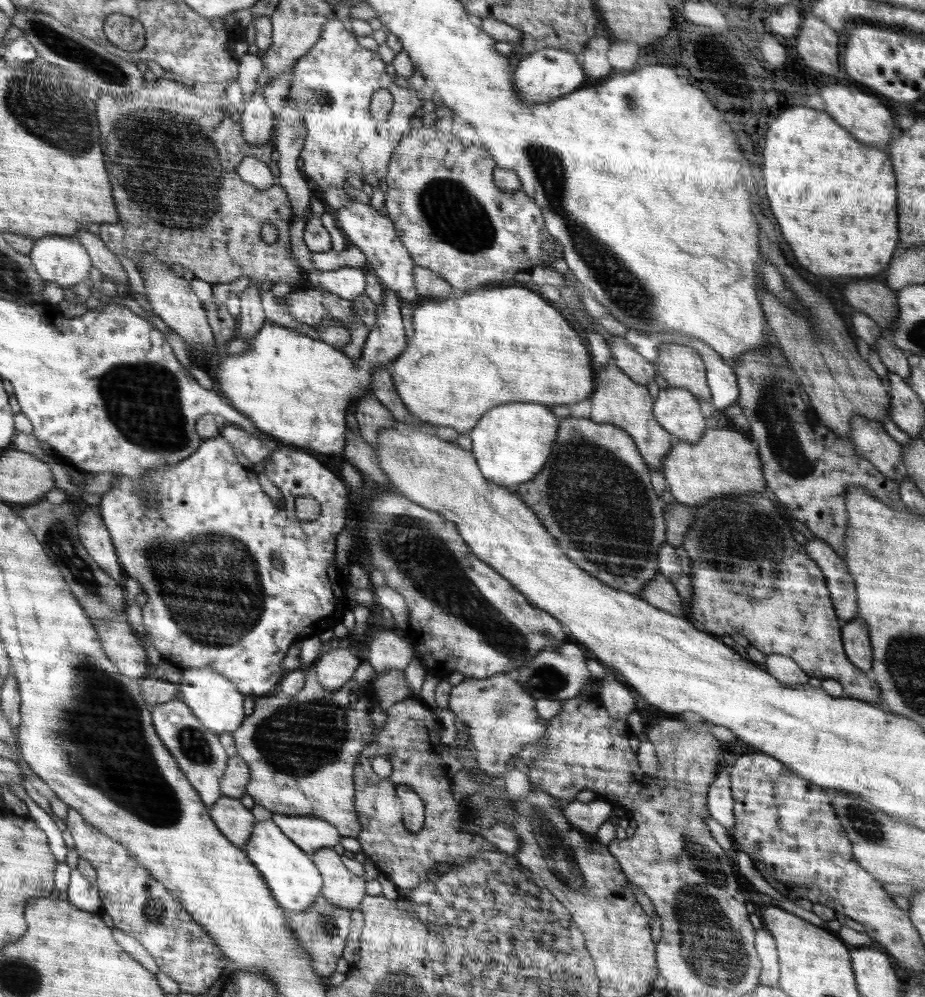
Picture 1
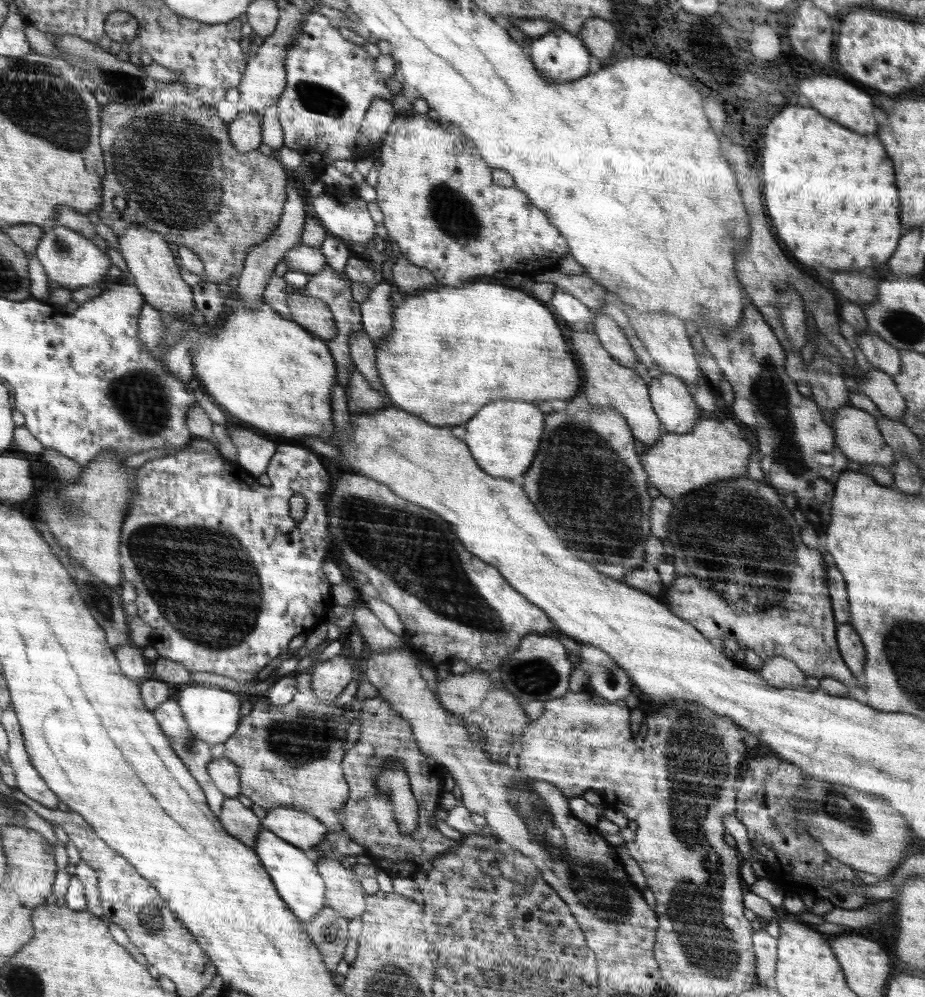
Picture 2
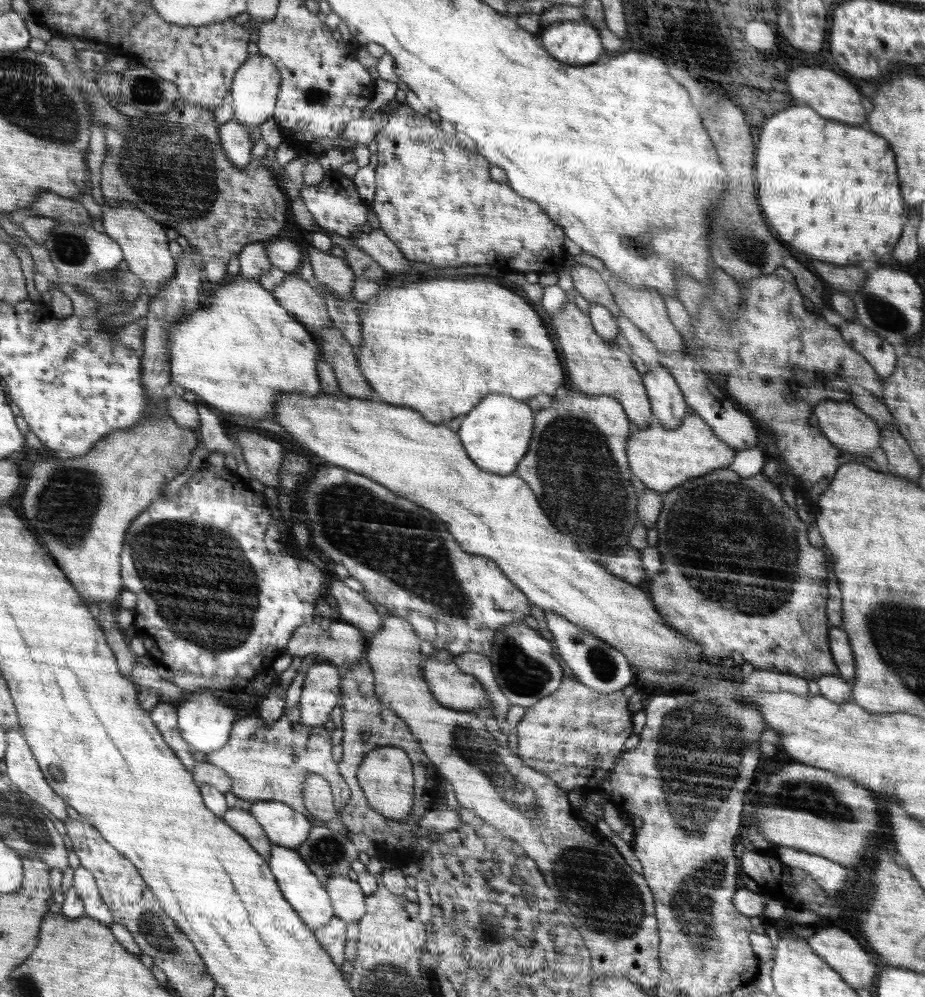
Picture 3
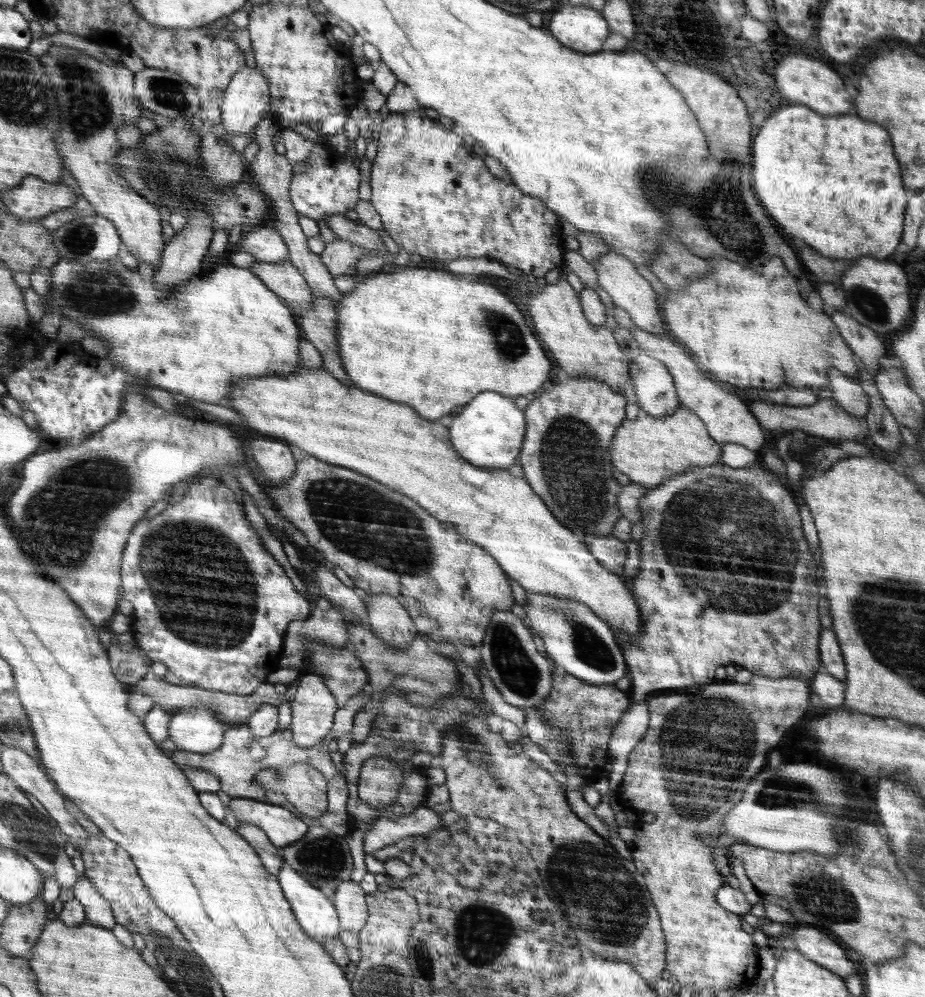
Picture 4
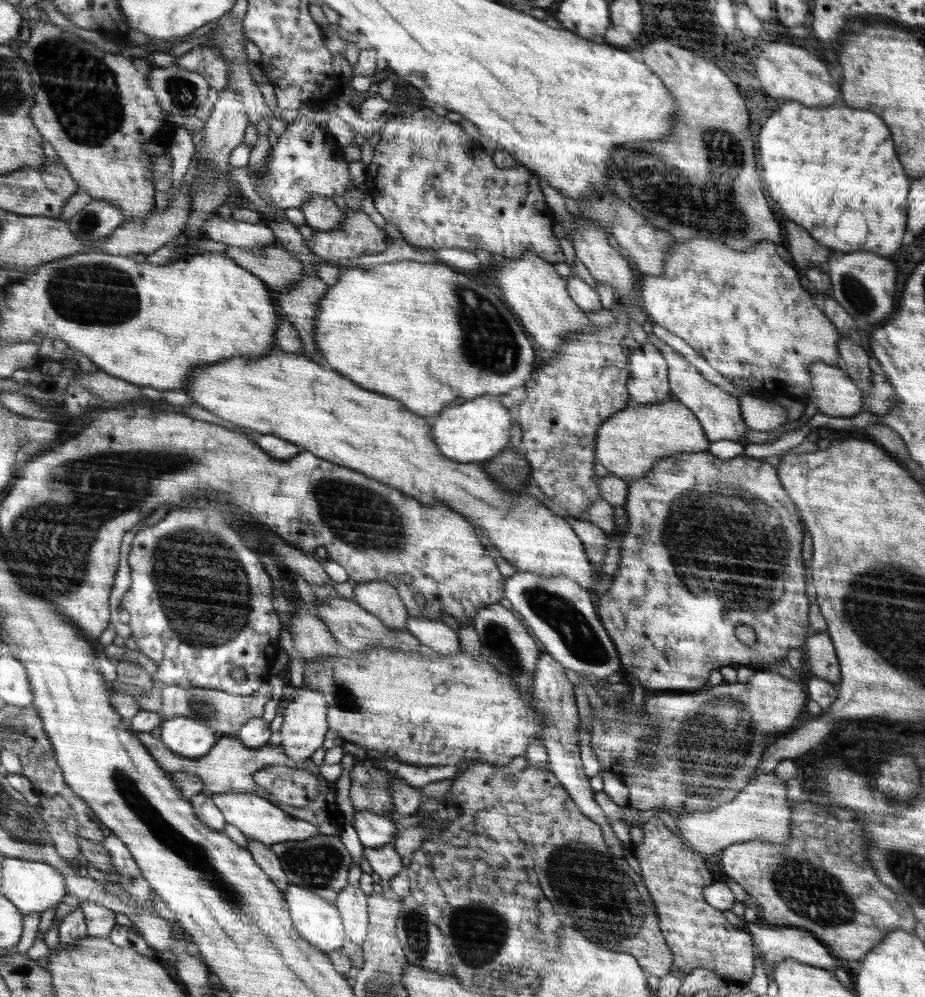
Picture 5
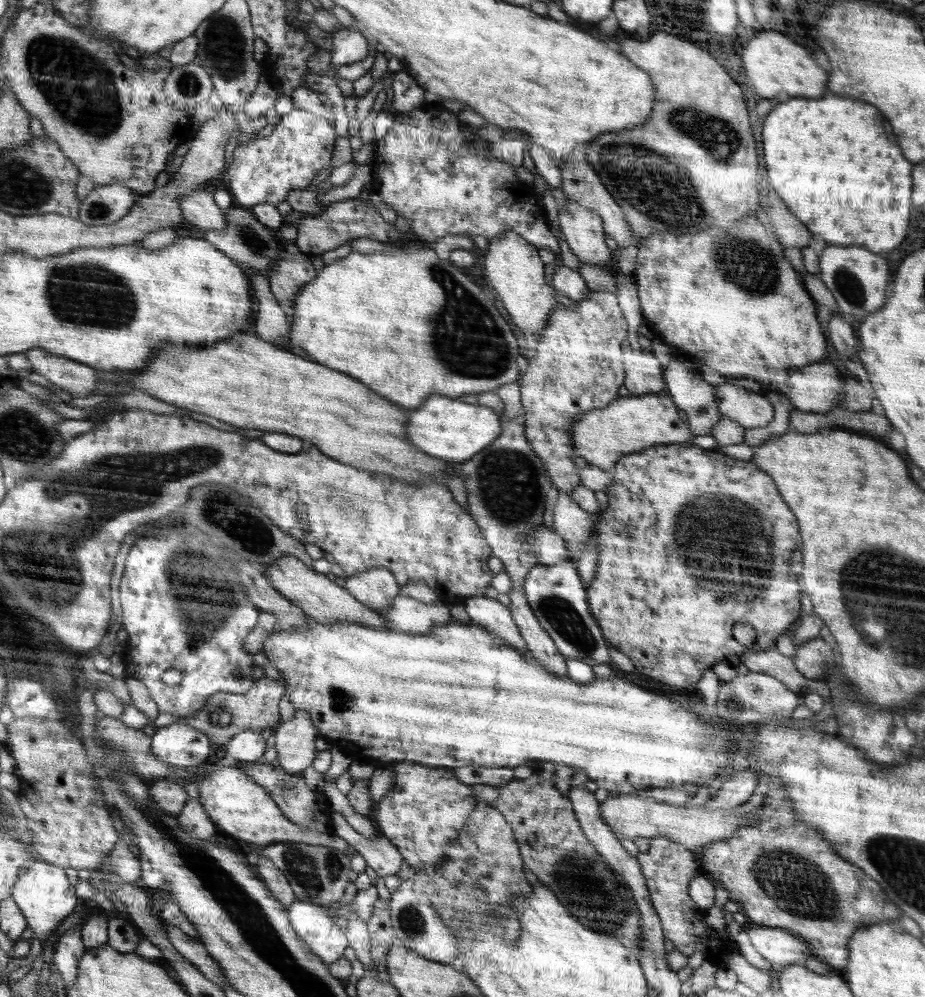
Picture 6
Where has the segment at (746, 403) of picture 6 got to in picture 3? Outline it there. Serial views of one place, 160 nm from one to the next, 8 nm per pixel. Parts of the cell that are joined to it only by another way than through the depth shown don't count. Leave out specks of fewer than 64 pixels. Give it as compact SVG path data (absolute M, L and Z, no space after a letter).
M822 400L813 408L813 415L816 416L817 426L824 433L824 436L840 450L870 457L876 448L881 447L879 426L873 418L856 408L850 400Z

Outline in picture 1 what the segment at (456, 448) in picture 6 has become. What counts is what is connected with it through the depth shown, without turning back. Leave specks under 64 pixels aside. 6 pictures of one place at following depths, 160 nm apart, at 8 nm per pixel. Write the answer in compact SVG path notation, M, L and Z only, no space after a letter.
M506 403L491 408L479 423L469 432L472 440L472 454L479 463L479 468L488 480L498 485L519 486L534 479L534 476L544 468L550 459L552 447L558 432L558 418L540 403Z

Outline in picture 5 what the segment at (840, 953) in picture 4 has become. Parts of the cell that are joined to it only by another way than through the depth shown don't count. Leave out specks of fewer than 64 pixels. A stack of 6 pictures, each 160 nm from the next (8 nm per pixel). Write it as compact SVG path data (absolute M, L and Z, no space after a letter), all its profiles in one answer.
M749 923L745 927L762 956L771 953L777 957L778 962L794 959L827 971L835 970L841 965L836 956L806 930L796 927L770 928L755 923Z

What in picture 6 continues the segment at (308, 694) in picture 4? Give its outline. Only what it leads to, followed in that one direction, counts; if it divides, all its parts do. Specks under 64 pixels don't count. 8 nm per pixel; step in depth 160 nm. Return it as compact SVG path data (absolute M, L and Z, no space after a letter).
M297 710L294 718L274 730L277 759L288 774L302 773L313 764L316 734L314 724L304 710Z

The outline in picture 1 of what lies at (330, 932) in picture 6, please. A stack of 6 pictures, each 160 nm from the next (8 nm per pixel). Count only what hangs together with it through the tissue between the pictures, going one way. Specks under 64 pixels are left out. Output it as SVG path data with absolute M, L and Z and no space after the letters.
M272 819L254 823L244 849L266 879L275 899L287 913L306 911L322 894L323 877L312 854L304 852Z

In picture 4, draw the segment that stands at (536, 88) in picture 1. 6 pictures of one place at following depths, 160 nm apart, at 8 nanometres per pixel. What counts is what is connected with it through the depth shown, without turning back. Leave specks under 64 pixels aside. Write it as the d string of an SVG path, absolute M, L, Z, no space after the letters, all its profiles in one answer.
M576 4L576 6L566 6L564 10L560 12L554 12L554 16L550 18L550 24L545 24L561 42L561 44L567 45L568 48L576 48L578 52L598 52L602 50L602 44L608 39L610 34L610 25L607 20L604 20L596 10L587 8Z

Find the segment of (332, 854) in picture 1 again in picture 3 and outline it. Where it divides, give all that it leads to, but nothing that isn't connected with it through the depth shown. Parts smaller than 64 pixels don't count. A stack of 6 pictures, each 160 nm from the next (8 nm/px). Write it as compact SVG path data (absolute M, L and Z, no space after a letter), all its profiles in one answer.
M335 874L328 877L325 885L331 893L332 904L338 918L350 923L357 923L365 913L365 898L360 885L348 876Z

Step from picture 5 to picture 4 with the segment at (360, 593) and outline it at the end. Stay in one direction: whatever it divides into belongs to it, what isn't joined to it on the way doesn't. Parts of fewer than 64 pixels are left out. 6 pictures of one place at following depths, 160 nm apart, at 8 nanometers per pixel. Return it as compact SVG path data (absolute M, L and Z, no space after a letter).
M369 594L365 602L368 611L367 621L370 623L371 632L378 633L380 638L392 646L392 649L404 649L418 637L418 631L414 621L411 619L410 613L389 594Z

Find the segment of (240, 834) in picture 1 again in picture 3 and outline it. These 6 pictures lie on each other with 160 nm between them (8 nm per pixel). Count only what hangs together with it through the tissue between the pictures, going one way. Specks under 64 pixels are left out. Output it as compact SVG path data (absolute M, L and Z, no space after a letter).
M239 806L229 808L221 816L236 832L241 833L255 847L255 849L265 858L269 858L270 849L273 845L266 836L263 827L251 815L250 811L241 809Z

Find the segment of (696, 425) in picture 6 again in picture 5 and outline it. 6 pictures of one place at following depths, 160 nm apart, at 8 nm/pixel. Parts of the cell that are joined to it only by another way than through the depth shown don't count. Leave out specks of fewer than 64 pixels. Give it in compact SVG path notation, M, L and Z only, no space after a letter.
M654 333L647 335L647 342L659 348L659 351L667 357L671 368L668 378L671 380L672 394L676 401L684 403L684 406L687 406L694 413L694 416L697 416L706 438L710 442L724 439L736 442L743 440L743 436L750 428L744 422L742 413L739 411L739 400L737 397L730 395L730 393L704 379L694 365L691 365L682 355L669 345L666 345L664 341L658 339Z

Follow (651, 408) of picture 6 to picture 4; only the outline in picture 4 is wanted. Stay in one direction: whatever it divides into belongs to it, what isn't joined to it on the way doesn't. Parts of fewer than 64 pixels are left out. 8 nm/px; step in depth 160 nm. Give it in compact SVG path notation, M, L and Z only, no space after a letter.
M677 408L670 416L637 416L634 420L624 420L616 431L615 438L611 442L611 460L618 471L626 474L632 483L638 483L646 489L656 488L681 472L686 472L691 467L710 466L720 462L722 447L706 430L704 422L689 408Z

